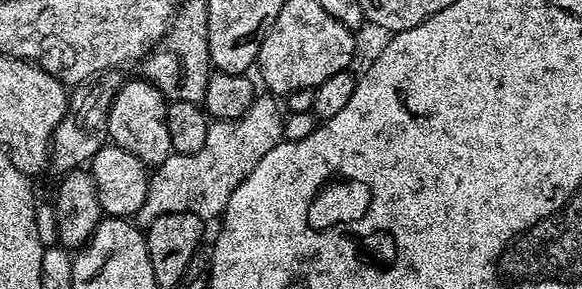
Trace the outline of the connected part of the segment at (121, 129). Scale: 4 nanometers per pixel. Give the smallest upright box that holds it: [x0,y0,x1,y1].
[108,78,174,166]

